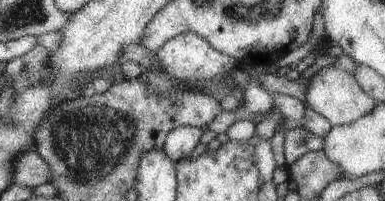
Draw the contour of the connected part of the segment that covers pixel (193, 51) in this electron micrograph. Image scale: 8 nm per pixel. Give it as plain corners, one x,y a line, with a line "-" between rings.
194,32
178,34
168,40
157,52
162,68
170,77
179,81
193,81
194,79
209,80
215,76
225,76
231,69
237,67
232,56
223,54
209,44
201,35

